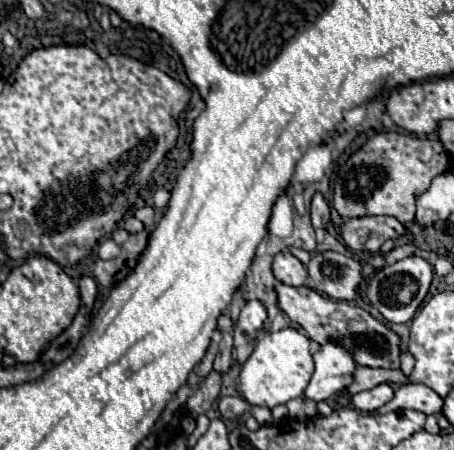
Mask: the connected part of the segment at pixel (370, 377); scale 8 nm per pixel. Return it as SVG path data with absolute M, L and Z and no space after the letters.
M359 367L355 371L353 379L355 379L353 385L347 389L349 395L355 395L365 389L373 389L381 383L409 383L409 379L405 377L405 373L401 369L399 371L379 371L373 367Z

